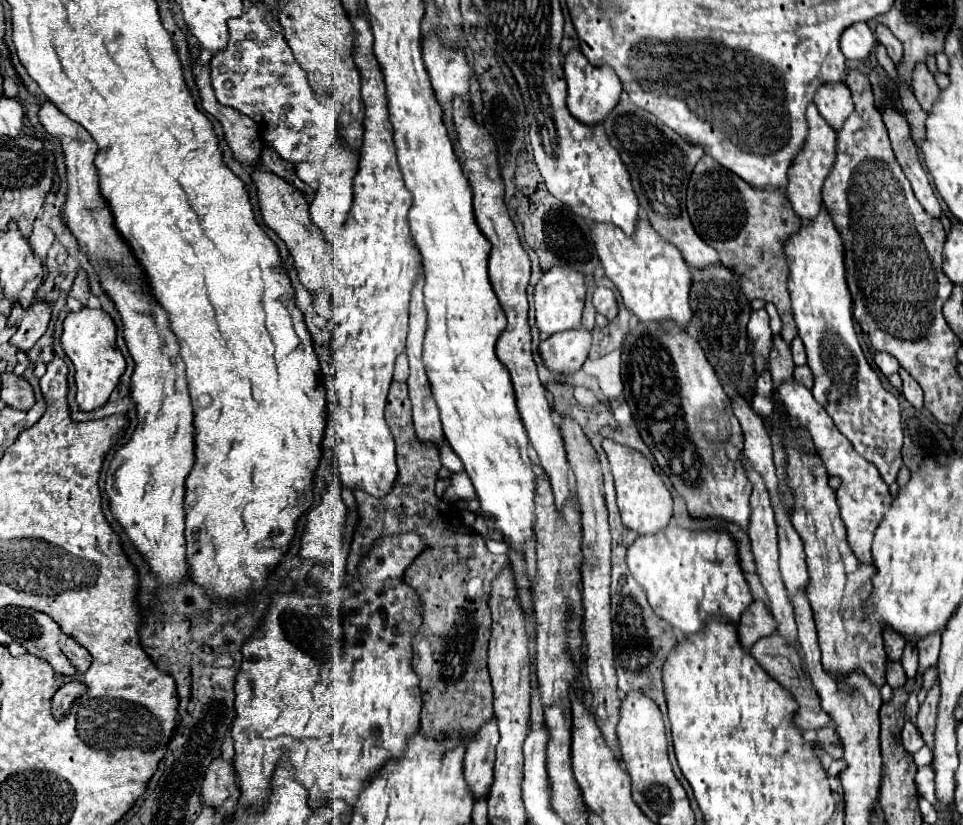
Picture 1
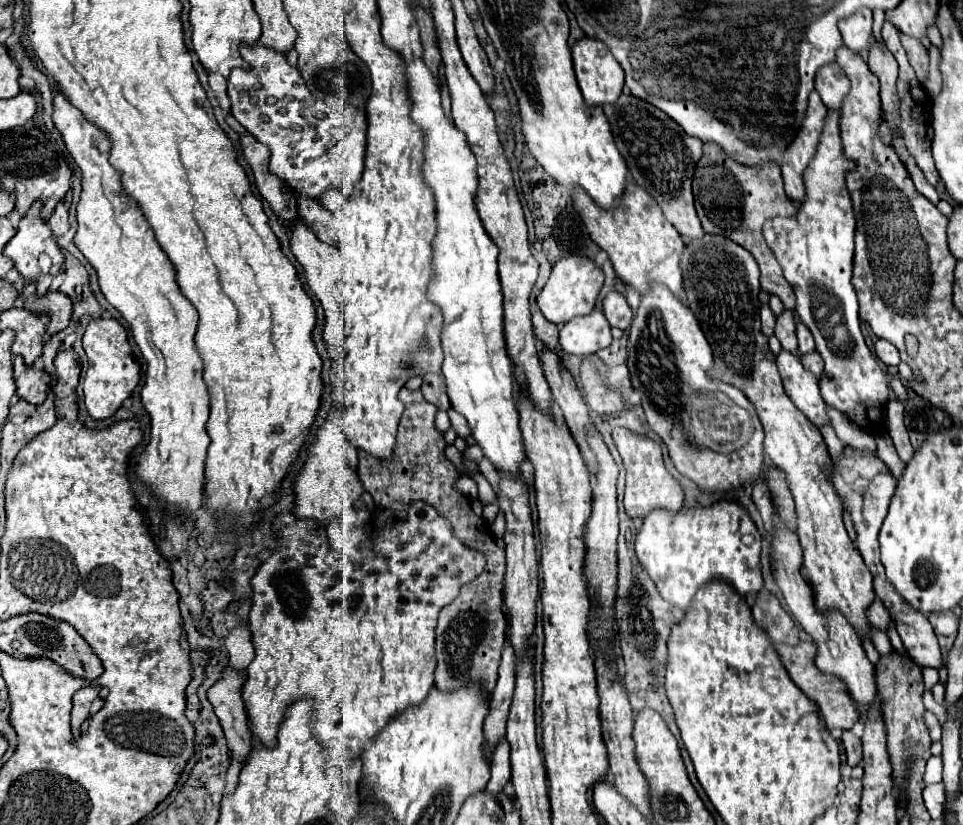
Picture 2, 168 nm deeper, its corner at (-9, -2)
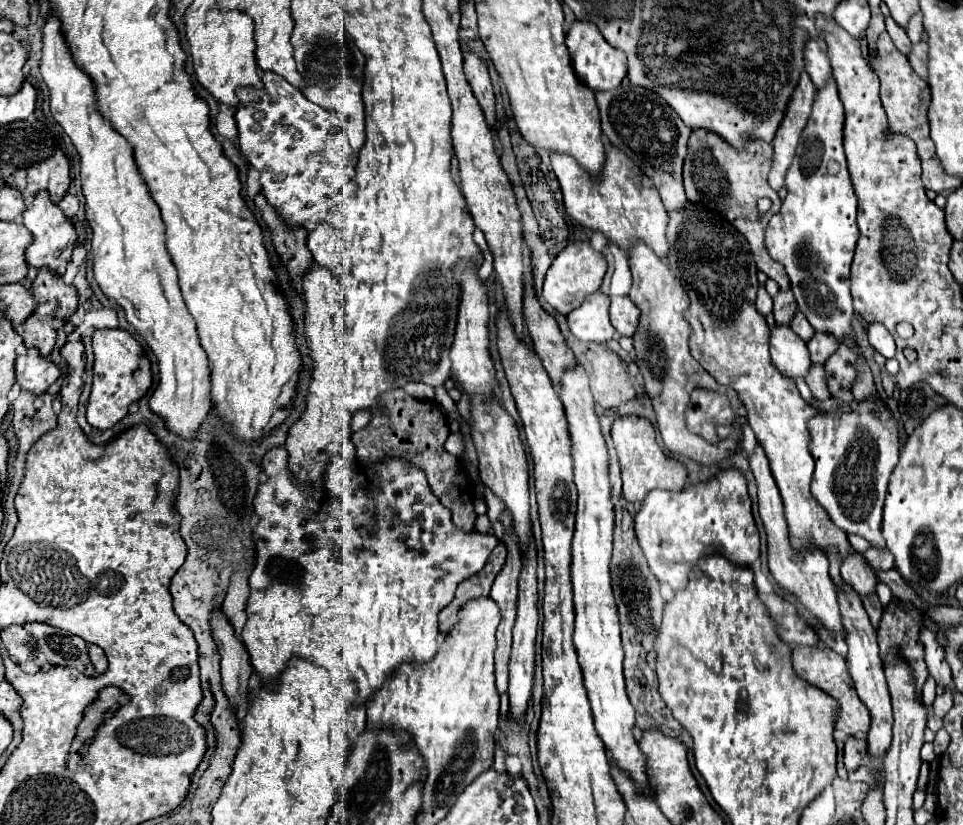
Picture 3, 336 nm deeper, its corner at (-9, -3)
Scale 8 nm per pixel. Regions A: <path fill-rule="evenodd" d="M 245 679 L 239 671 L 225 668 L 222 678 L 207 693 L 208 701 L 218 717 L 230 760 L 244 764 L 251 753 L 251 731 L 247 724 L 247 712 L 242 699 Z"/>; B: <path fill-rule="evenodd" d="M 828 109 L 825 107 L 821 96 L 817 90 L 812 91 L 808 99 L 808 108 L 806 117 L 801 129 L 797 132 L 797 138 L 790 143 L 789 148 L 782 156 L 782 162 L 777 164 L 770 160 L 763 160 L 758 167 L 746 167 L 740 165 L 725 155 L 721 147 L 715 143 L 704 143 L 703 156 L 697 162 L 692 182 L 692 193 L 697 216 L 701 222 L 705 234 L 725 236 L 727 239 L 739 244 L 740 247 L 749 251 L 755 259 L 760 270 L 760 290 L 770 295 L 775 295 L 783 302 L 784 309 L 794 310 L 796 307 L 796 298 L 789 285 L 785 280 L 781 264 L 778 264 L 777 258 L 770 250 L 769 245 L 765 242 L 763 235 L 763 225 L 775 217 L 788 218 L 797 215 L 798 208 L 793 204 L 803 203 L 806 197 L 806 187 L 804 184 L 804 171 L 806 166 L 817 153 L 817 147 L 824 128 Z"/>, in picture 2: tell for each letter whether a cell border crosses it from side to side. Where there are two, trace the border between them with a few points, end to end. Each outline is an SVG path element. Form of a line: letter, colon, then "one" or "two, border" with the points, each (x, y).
A: one
B: two, border (780, 164), (779, 170), (784, 190), (793, 200)

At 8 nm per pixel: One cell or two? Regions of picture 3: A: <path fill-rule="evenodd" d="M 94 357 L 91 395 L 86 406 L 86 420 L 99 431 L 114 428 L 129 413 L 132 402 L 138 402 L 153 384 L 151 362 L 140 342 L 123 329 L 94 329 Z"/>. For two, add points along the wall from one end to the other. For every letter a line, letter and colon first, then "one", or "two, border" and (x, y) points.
A: one

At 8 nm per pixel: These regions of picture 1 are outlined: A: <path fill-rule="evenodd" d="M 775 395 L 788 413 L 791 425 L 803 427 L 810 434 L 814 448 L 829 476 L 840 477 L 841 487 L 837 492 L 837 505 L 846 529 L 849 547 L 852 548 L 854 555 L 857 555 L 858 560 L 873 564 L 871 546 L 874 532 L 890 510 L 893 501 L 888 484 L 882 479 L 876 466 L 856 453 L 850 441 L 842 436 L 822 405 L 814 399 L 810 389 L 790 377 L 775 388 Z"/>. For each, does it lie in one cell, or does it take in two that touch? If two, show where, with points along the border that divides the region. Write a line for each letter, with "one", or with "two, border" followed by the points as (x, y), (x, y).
A: one

